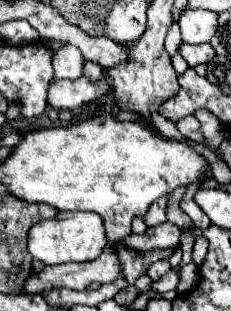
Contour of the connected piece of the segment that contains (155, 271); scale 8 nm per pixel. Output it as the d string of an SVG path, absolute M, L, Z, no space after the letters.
M161 260L161 262L155 262L149 270L147 270L147 276L153 280L153 282L157 282L165 272L169 270L169 262L165 262L165 260Z

